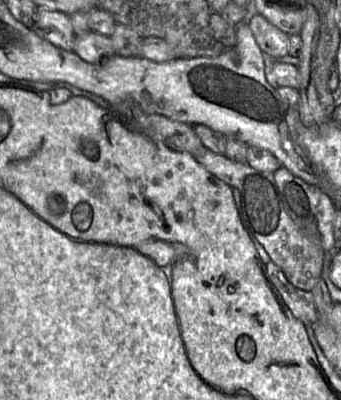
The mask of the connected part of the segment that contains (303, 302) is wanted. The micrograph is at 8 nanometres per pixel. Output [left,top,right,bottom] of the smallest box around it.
[266,261,318,324]

